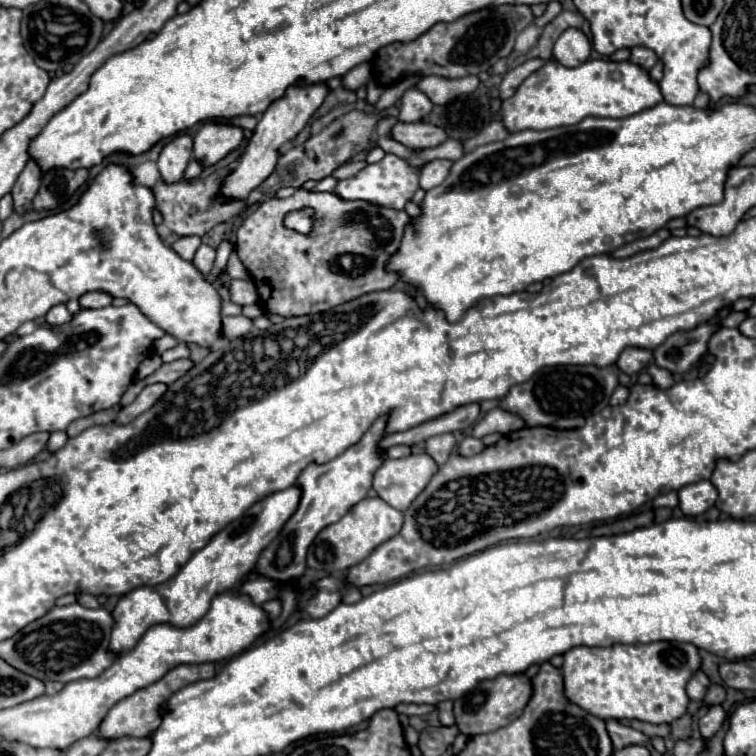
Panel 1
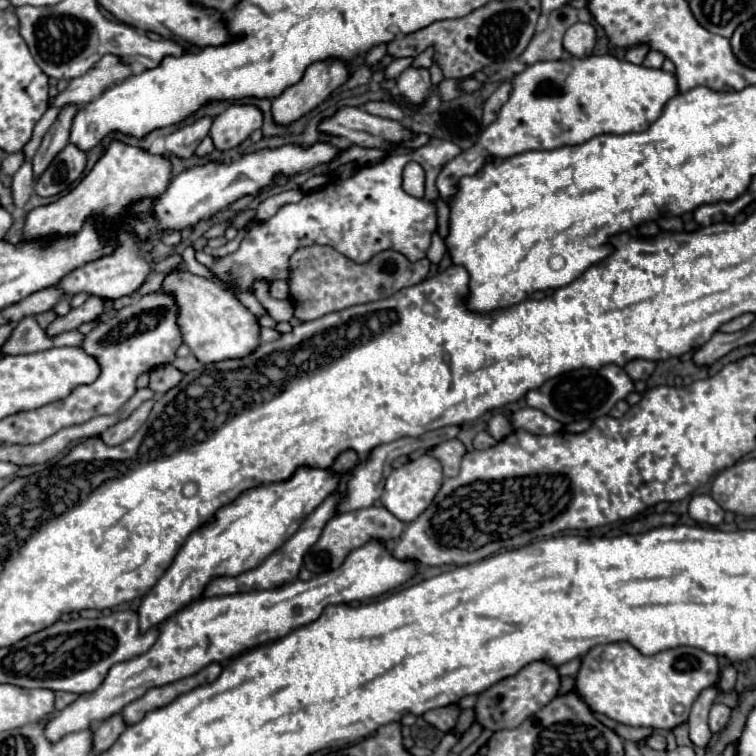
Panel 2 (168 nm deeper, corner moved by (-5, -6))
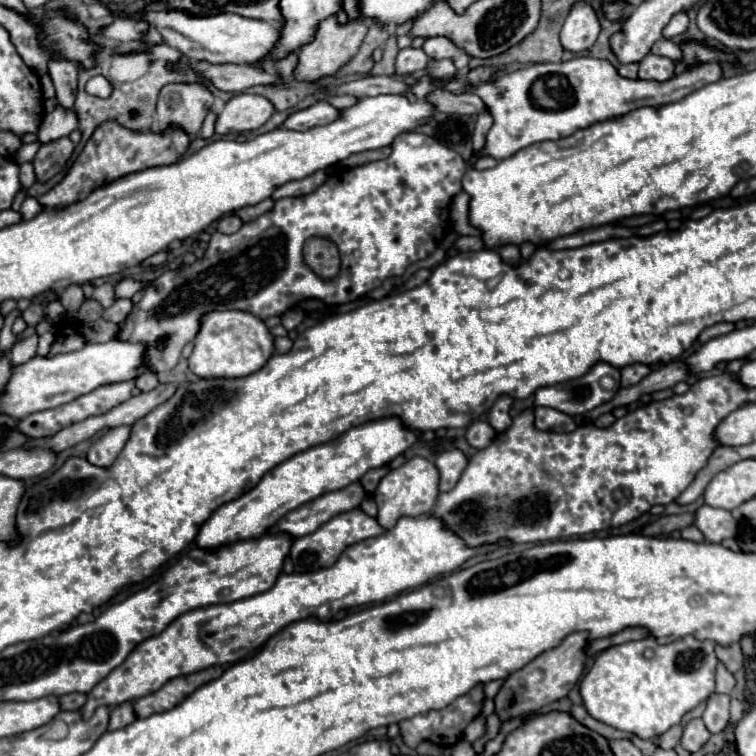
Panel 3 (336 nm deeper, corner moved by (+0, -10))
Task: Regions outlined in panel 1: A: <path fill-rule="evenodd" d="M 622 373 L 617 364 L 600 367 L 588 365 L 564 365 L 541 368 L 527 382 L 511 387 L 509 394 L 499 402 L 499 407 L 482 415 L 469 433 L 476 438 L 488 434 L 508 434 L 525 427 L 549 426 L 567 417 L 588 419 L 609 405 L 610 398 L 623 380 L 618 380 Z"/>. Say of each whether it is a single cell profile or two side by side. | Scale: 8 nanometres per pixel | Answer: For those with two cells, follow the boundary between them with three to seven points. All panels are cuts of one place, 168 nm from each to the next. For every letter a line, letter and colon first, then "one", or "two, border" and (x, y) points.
A: two, border (499, 407), (501, 406), (513, 413), (517, 413), (526, 426)

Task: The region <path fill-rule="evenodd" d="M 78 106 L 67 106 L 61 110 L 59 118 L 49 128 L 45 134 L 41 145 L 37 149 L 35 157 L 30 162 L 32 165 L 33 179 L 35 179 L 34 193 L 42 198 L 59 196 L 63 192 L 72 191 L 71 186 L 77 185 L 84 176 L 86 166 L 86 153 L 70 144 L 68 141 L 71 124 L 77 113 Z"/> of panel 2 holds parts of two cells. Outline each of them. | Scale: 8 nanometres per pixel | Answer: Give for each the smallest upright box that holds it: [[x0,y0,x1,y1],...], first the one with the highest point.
[[30,106,78,180],[34,143,86,198]]

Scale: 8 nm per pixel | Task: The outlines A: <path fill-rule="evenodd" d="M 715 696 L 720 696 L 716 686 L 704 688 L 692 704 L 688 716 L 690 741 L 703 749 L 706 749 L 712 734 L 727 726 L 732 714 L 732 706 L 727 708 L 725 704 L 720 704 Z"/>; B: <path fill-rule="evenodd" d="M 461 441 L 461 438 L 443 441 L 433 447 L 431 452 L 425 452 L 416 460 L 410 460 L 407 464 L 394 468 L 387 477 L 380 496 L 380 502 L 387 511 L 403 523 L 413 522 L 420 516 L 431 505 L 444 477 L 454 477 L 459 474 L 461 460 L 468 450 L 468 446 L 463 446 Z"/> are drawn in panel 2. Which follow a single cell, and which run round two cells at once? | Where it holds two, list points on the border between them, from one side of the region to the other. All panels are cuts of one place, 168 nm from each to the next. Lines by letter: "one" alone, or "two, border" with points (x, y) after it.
A: two, border (717, 701), (711, 706), (707, 716), (707, 725), (712, 733)
B: two, border (431, 452), (440, 464), (444, 476)

